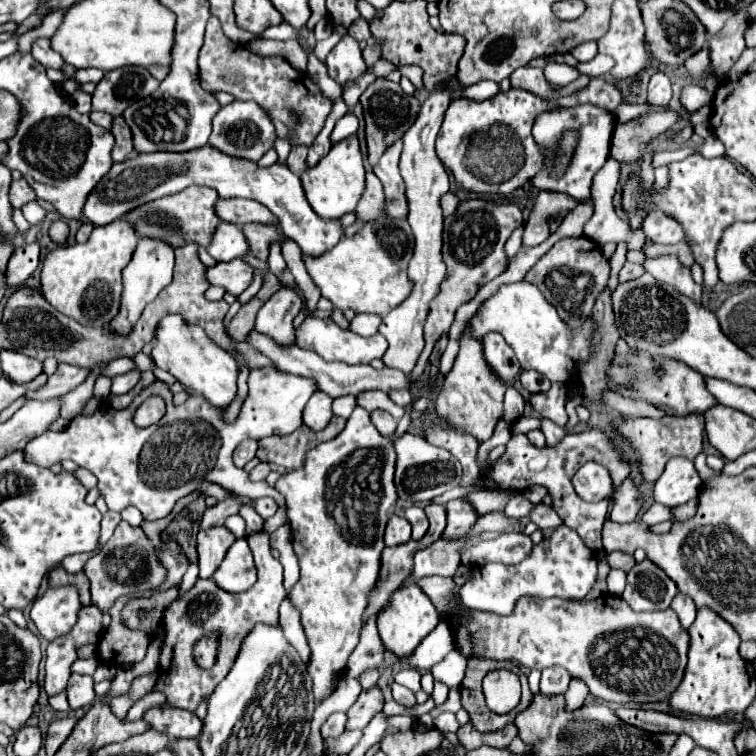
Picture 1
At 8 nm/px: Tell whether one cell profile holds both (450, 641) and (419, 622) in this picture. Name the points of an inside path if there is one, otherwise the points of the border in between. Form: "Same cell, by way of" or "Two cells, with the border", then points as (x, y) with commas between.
Two cells, with the border (401, 661), (412, 656), (414, 650), (417, 650), (417, 647), (422, 643), (422, 640), (436, 629), (441, 619)

